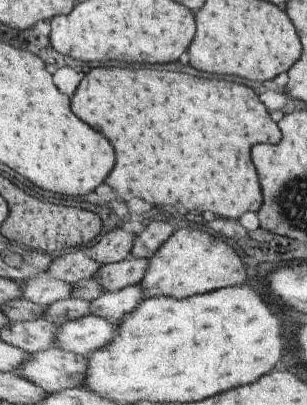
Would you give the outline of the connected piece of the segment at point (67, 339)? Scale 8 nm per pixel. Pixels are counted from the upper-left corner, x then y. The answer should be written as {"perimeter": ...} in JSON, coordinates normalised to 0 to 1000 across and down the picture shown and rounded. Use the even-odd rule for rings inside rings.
{"perimeter":[[[300,775],[186,805],[195,807],[195,817],[176,832],[179,857],[270,879],[345,857],[365,842],[365,832],[378,832],[384,812],[381,795],[365,798]]]}

